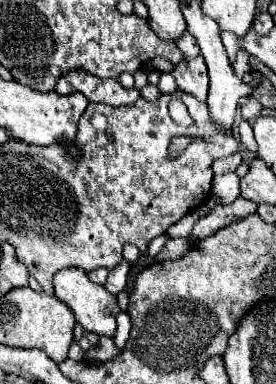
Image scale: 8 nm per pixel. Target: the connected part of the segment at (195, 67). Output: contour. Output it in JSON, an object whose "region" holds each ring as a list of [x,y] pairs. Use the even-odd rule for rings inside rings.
{"region":[[[196,57],[196,59],[190,59],[190,61],[178,63],[174,67],[172,75],[174,75],[180,91],[186,91],[186,93],[194,95],[196,99],[206,101],[210,79],[208,79],[206,63],[204,63],[202,57]]]}

